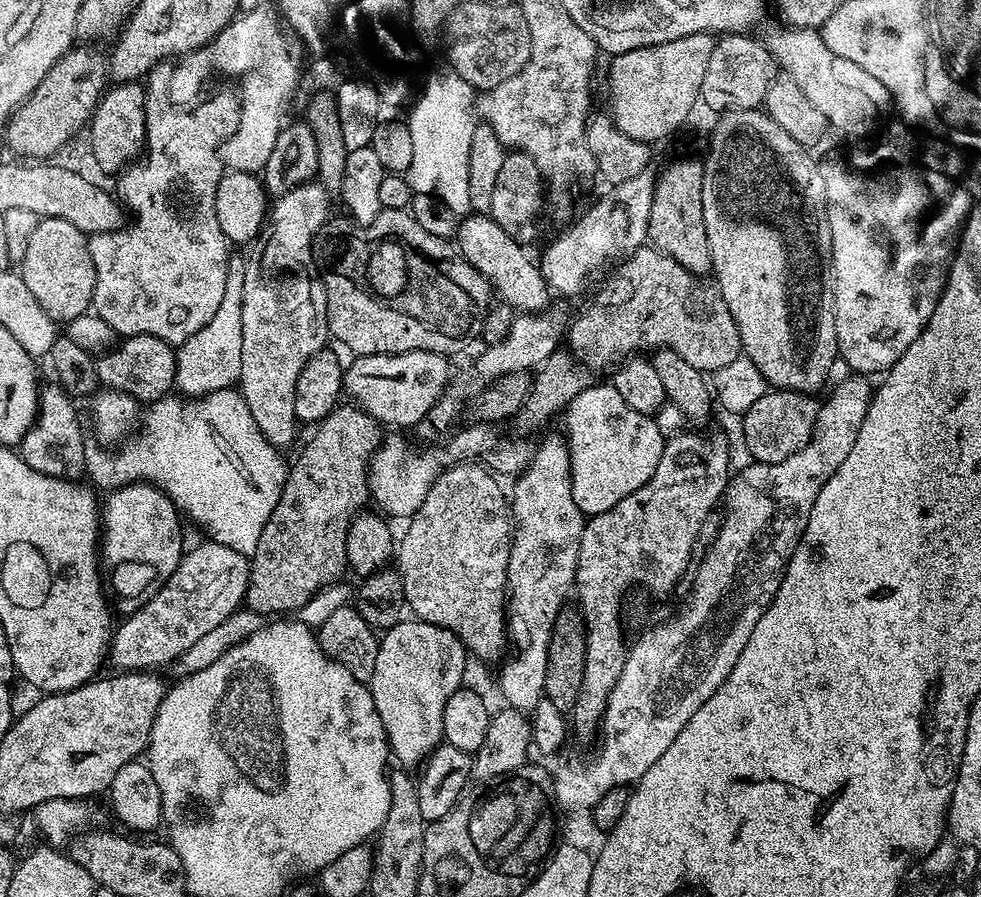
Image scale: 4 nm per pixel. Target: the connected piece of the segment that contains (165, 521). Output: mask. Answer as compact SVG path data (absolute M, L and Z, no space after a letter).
M147 482L127 484L109 491L107 496L108 501L102 504L102 539L98 545L98 559L106 573L107 583L110 588L112 583L118 595L143 597L168 580L170 574L174 574L180 557L186 551L184 536L180 533L182 513L161 488Z

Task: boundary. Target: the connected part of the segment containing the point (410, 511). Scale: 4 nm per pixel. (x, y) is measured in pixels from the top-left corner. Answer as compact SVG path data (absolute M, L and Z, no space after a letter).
M484 424L462 429L445 448L428 448L425 452L412 452L411 446L400 437L403 435L385 435L368 464L368 491L371 499L380 503L379 511L389 517L412 517L422 506L430 486L434 486L437 478L448 468L464 461L472 462L479 458L493 473L501 477L512 478L523 472L530 459L530 448L499 436L494 429L487 428L492 426Z

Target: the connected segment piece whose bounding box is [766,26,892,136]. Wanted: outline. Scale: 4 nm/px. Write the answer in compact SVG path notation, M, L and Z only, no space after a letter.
M779 26L766 37L768 53L782 69L783 75L798 82L802 94L826 114L829 125L848 136L868 136L876 128L880 120L880 112L890 108L892 95L874 78L874 74L866 74L858 62L850 62L850 58L838 58L834 54L819 31L814 28L790 28Z

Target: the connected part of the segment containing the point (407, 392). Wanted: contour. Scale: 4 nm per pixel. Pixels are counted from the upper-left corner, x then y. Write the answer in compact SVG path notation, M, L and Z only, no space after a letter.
M410 350L402 354L385 354L383 356L356 356L353 364L350 363L344 369L343 395L351 403L374 419L381 425L393 424L393 429L412 428L415 424L423 425L427 421L432 407L439 402L444 395L448 384L448 360L447 355L426 350Z

